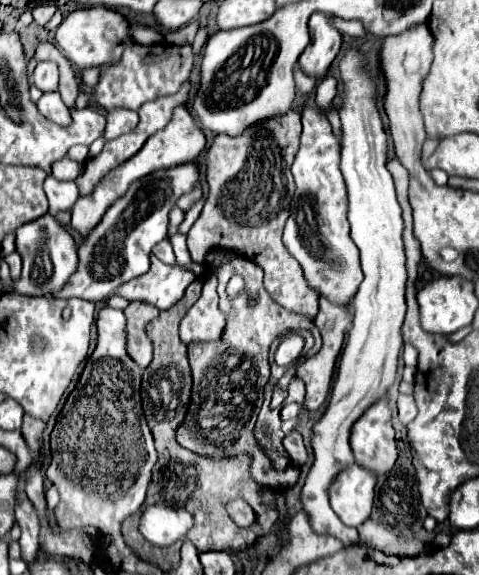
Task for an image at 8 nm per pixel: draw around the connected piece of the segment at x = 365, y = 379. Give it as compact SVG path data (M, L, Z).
M349 51L341 59L341 77L345 81L345 97L341 105L343 123L343 145L341 145L341 171L349 191L349 223L351 237L361 251L361 267L365 279L353 301L353 323L349 329L347 345L343 349L337 379L331 391L329 405L321 419L313 427L313 455L315 461L307 473L301 489L301 507L309 517L311 529L319 535L333 535L345 543L355 545L359 541L357 529L347 527L335 515L329 505L327 487L331 479L349 467L353 459L351 451L351 427L353 423L381 397L387 395L389 387L397 377L399 355L403 349L403 315L405 315L405 251L401 241L403 219L401 207L395 197L391 173L387 171L387 135L383 121L375 107L375 85L369 71L363 67L365 59L357 51Z

